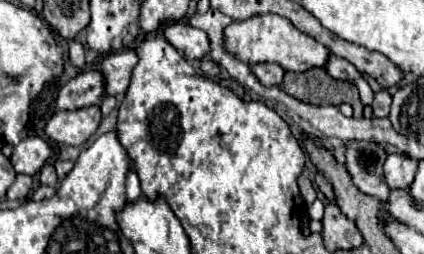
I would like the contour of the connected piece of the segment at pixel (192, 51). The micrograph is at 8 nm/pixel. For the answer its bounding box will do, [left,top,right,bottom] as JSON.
[162,22,210,60]

